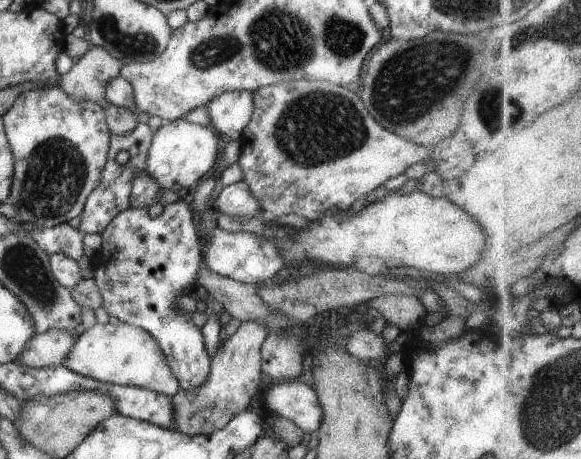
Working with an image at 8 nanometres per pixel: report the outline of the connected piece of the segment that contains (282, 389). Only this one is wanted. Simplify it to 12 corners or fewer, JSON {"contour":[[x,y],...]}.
{"contour":[[298,380],[272,385],[269,413],[302,433],[320,427],[322,407],[311,386]]}

